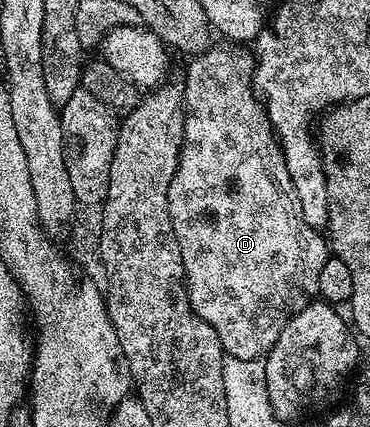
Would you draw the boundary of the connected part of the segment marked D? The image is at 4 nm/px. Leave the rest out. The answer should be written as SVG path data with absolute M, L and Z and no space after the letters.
M214 42L204 52L193 57L190 69L186 72L184 87L186 90L186 121L184 122L184 138L182 139L182 153L176 166L176 174L168 186L168 214L176 234L176 242L180 246L180 258L186 275L186 293L190 296L190 305L212 330L216 330L216 338L220 338L222 350L225 355L236 358L256 360L265 357L271 346L280 338L280 330L300 310L311 303L318 296L318 283L320 282L320 269L324 266L328 255L328 240L322 236L305 220L304 209L299 197L292 191L287 183L290 175L282 148L278 145L278 138L274 135L274 128L266 113L266 105L256 95L253 86L254 65L256 57L249 47L242 42Z

